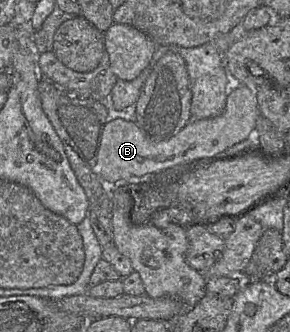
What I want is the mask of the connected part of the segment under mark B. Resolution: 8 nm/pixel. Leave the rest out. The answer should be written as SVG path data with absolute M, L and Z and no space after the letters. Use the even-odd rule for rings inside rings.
M233 84L228 93L226 106L222 114L188 123L176 135L164 141L154 142L149 140L135 121L121 118L113 119L104 126L94 172L97 176L101 176L106 181L113 183L115 188L128 186L130 191L132 185L139 183L144 175L164 176L177 169L174 167L203 163L216 158L218 154L223 153L231 146L246 140L250 133L256 129L259 117L255 89L246 85Z

